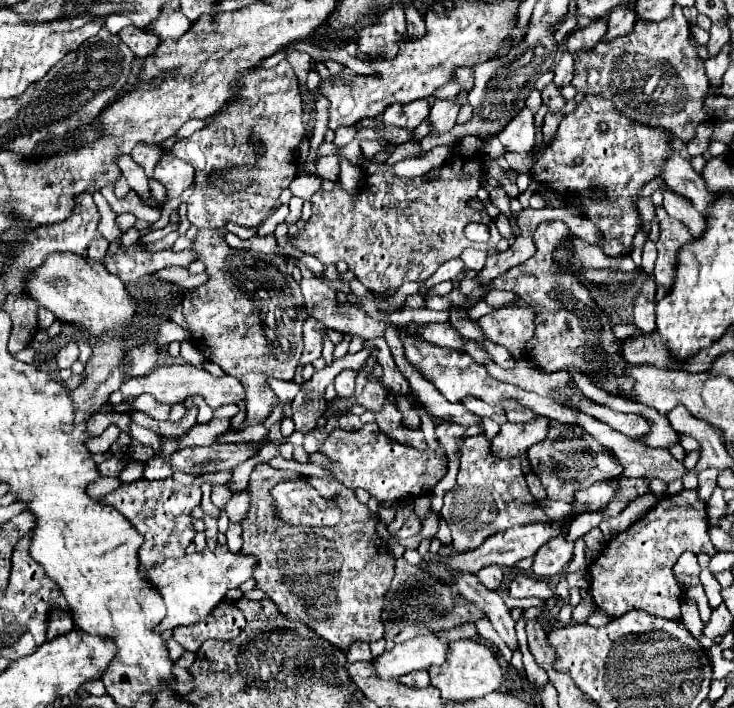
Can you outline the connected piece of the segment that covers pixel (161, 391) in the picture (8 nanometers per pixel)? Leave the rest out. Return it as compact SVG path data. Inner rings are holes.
M174 364L174 366L162 366L162 368L156 368L152 370L152 374L148 376L142 376L142 378L128 378L124 380L122 388L118 392L114 392L110 396L110 404L120 404L124 398L130 398L130 396L140 396L140 394L152 394L158 402L166 402L166 404L180 404L184 402L186 398L190 396L202 396L206 400L206 404L210 408L220 408L220 406L226 406L226 404L234 404L234 402L240 402L244 400L244 386L238 378L232 378L232 376L212 376L208 374L206 370L202 368L196 368L196 366L180 366L180 364Z

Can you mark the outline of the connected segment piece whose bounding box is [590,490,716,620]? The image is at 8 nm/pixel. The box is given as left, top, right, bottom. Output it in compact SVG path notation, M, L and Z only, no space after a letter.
M684 490L676 496L662 498L648 514L634 522L628 530L620 532L606 550L590 566L592 584L590 592L594 604L610 618L618 618L628 610L644 610L652 616L678 620L682 590L674 580L672 566L682 552L716 554L708 536L706 504L698 498L698 490Z

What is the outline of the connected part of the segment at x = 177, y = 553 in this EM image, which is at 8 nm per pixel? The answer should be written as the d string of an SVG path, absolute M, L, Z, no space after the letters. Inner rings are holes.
M171 477L154 481L143 478L122 484L120 488L116 488L114 492L102 498L104 504L120 510L120 514L124 514L130 520L134 530L138 530L138 534L144 536L144 544L140 546L140 554L138 554L140 570L144 572L168 558L182 558L186 554L186 548L196 536L190 512L194 506L200 504L200 500L202 500L202 490L198 484L182 486L182 484L176 484Z

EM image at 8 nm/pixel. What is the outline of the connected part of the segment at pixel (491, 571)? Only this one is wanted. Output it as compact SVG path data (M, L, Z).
M486 566L476 576L488 590L498 590L502 580L504 580L504 572L500 566Z

